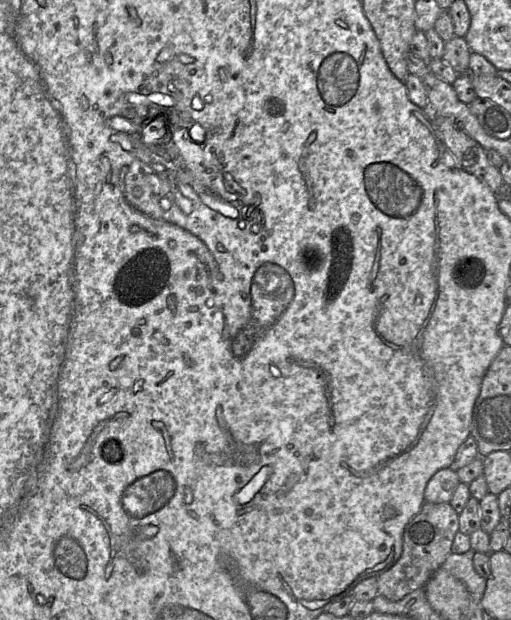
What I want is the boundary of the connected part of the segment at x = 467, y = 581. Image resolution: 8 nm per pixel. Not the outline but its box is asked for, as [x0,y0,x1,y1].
[440,549,486,601]

